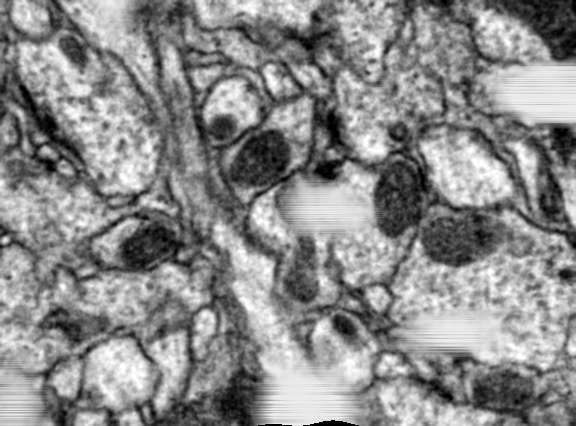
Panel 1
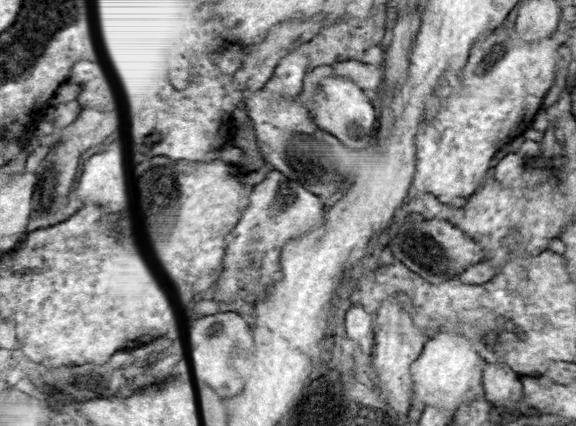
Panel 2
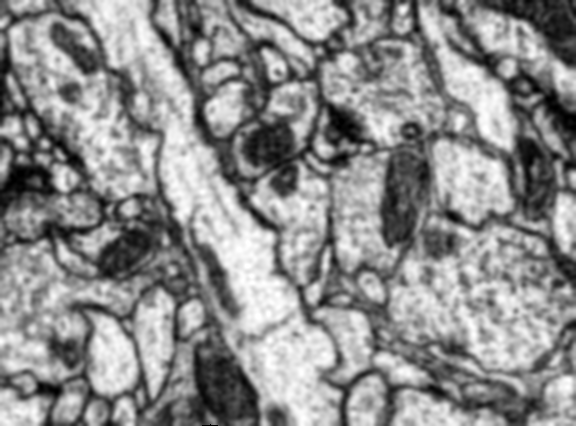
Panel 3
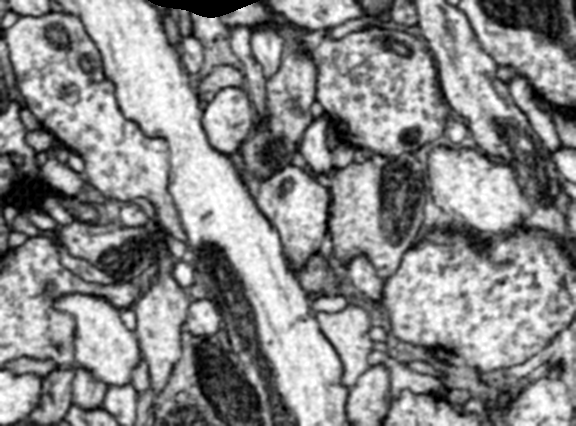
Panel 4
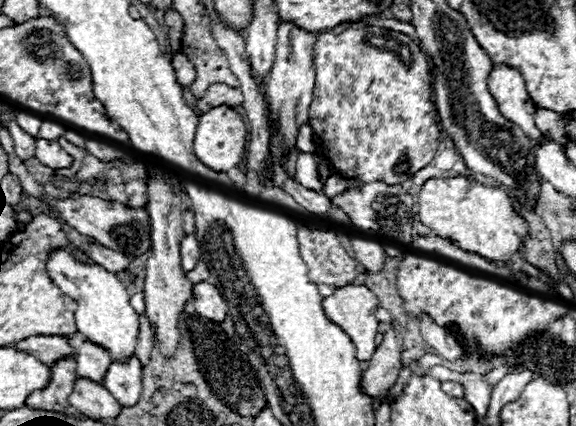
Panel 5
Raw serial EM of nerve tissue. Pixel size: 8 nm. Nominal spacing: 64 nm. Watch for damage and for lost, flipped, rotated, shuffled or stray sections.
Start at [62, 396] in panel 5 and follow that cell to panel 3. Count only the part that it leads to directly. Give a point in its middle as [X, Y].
[71, 401]

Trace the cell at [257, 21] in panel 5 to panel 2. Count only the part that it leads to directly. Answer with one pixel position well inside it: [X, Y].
[289, 74]

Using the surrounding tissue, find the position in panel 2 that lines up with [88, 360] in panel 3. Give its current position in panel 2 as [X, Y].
[481, 353]

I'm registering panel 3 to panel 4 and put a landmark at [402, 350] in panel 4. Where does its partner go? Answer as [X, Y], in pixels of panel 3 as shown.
[406, 350]

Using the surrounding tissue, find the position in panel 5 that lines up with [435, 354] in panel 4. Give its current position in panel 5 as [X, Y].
[439, 339]

